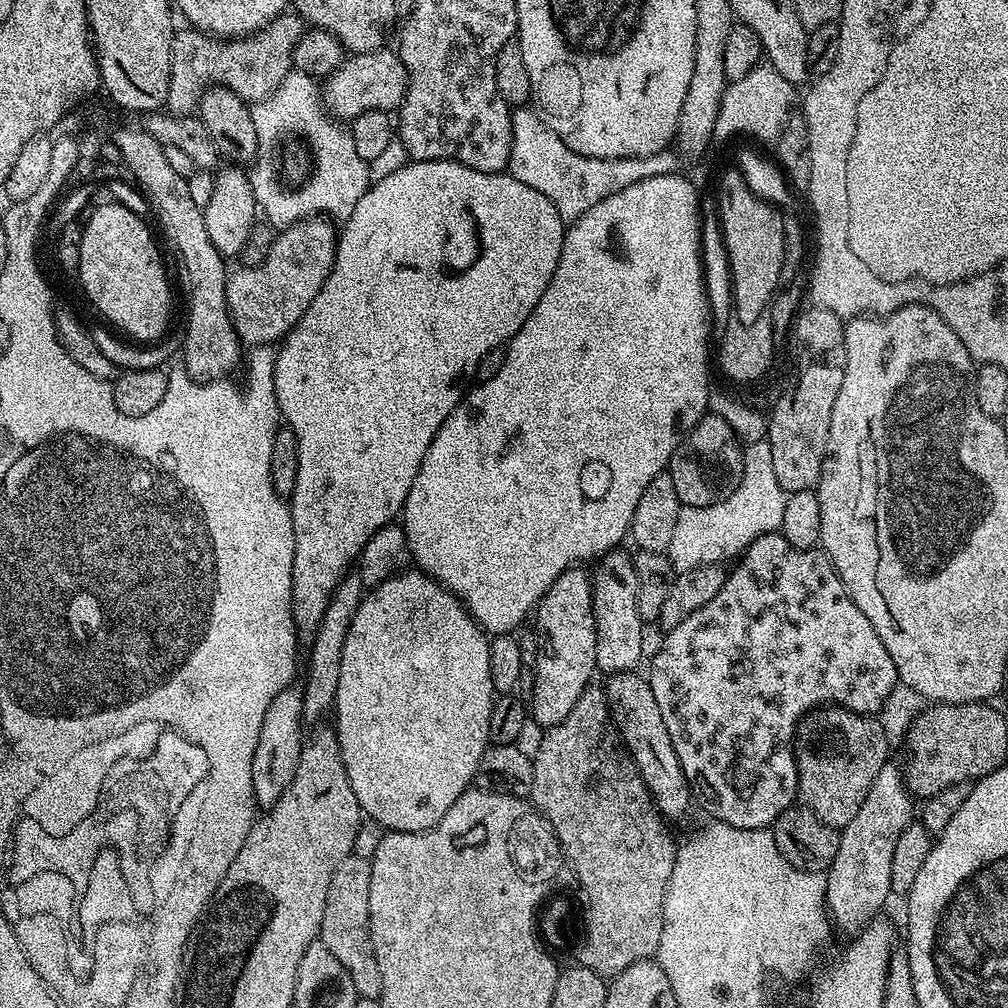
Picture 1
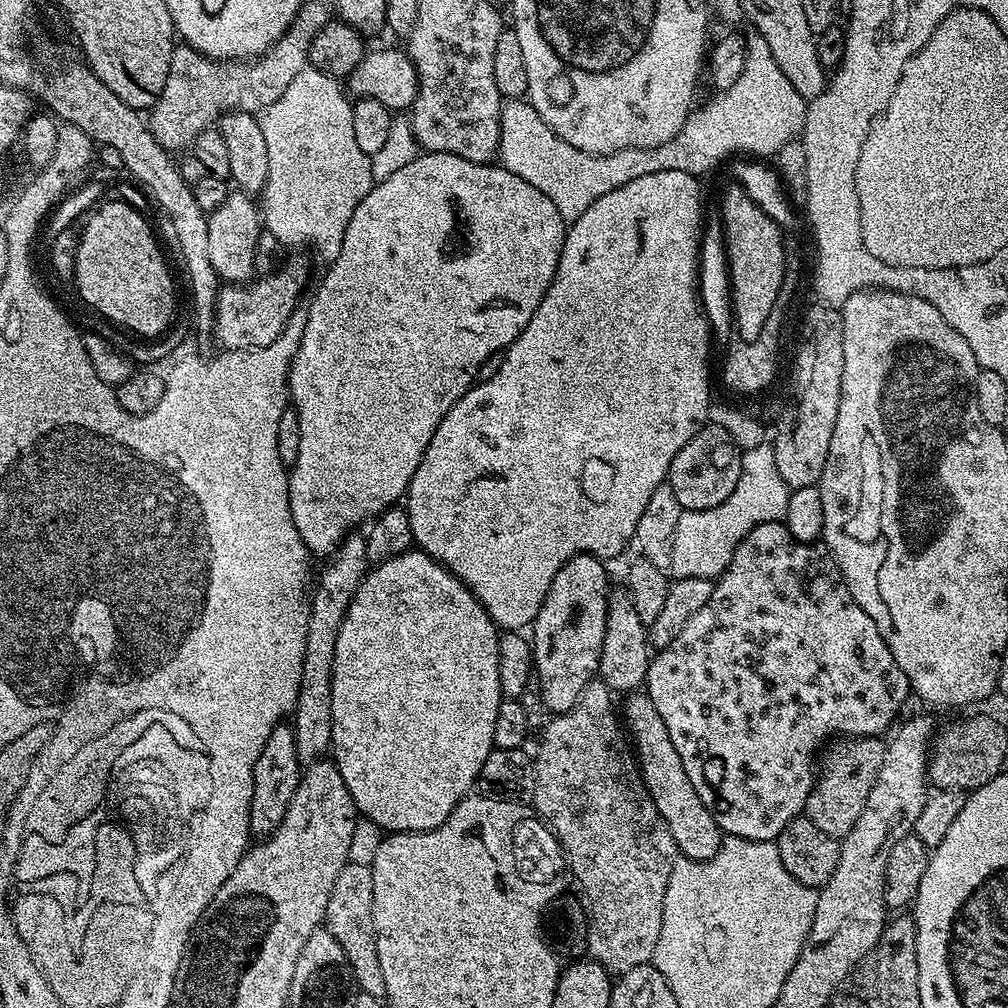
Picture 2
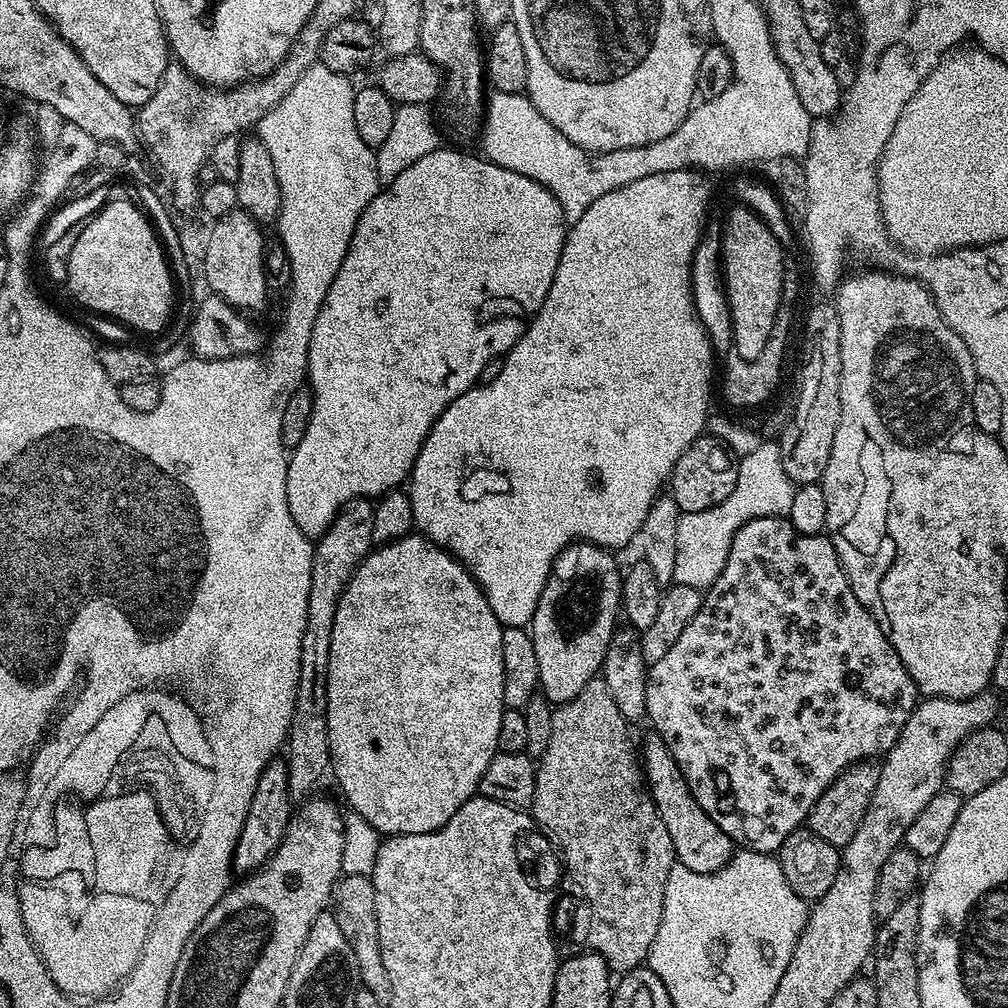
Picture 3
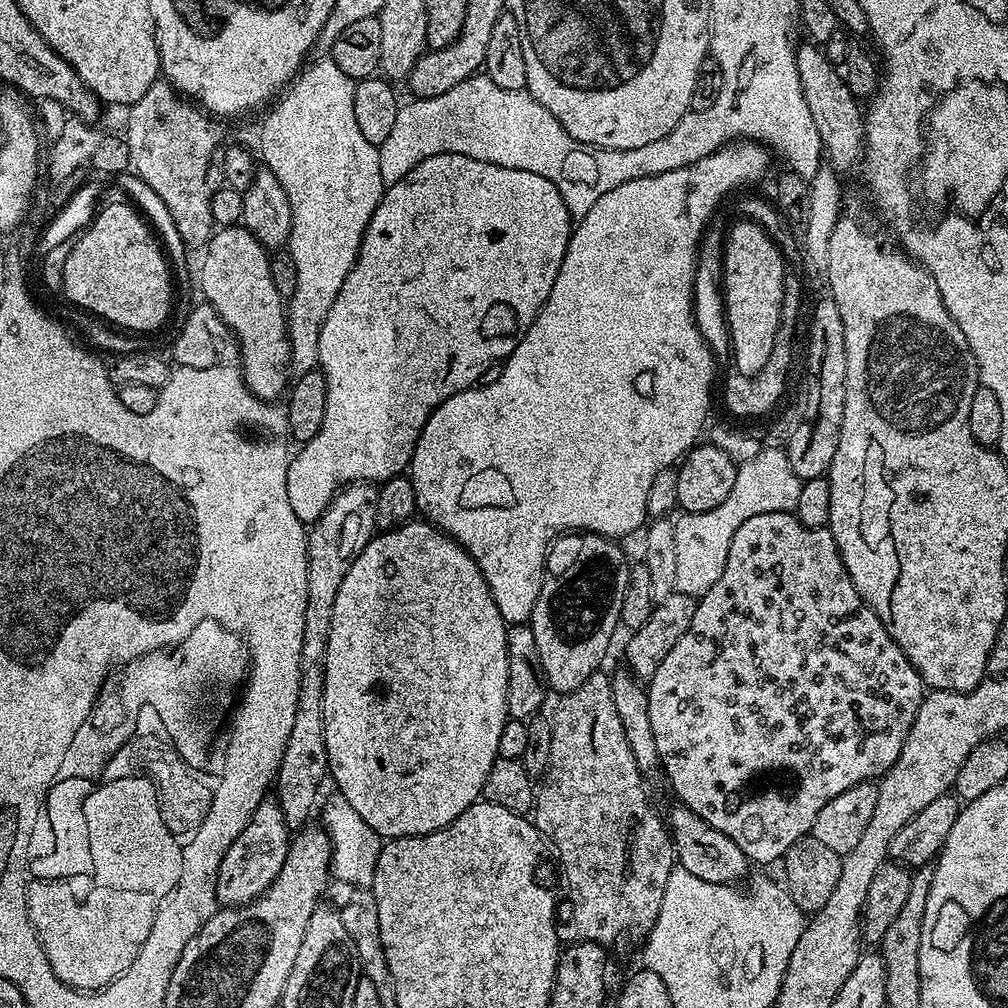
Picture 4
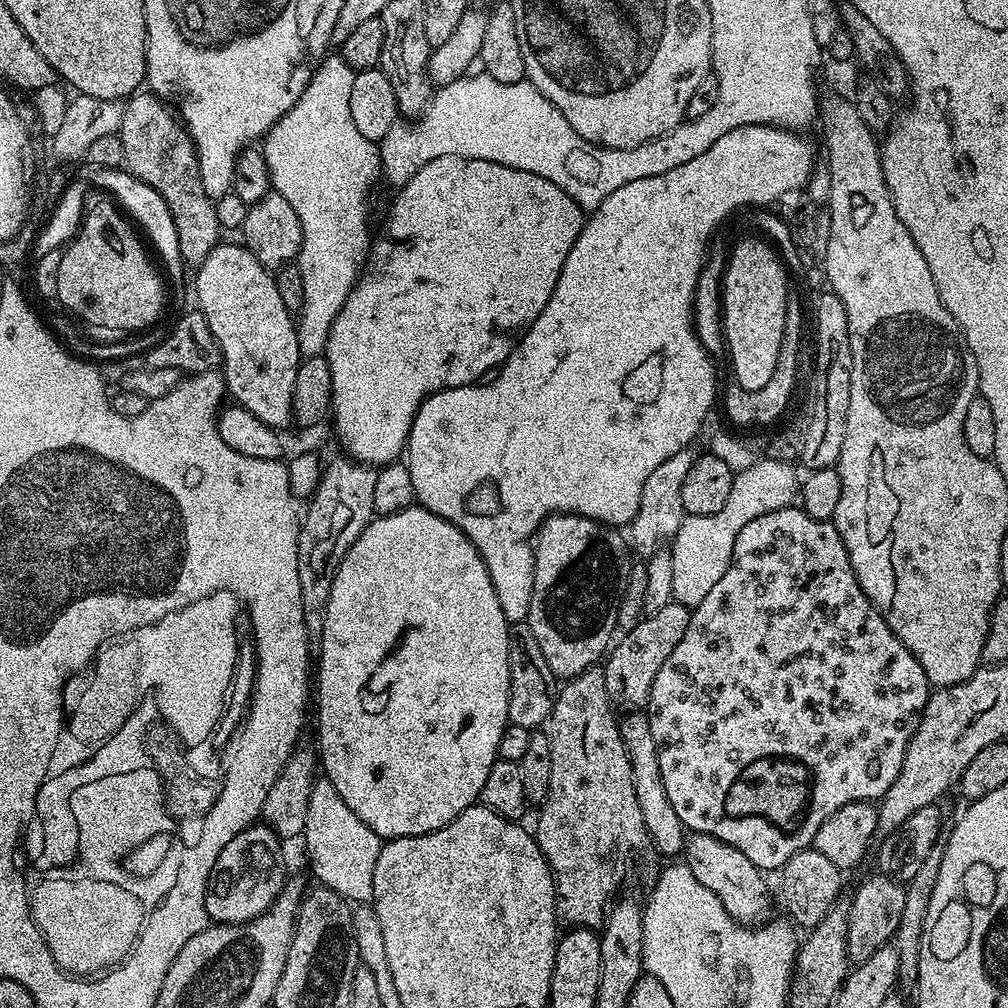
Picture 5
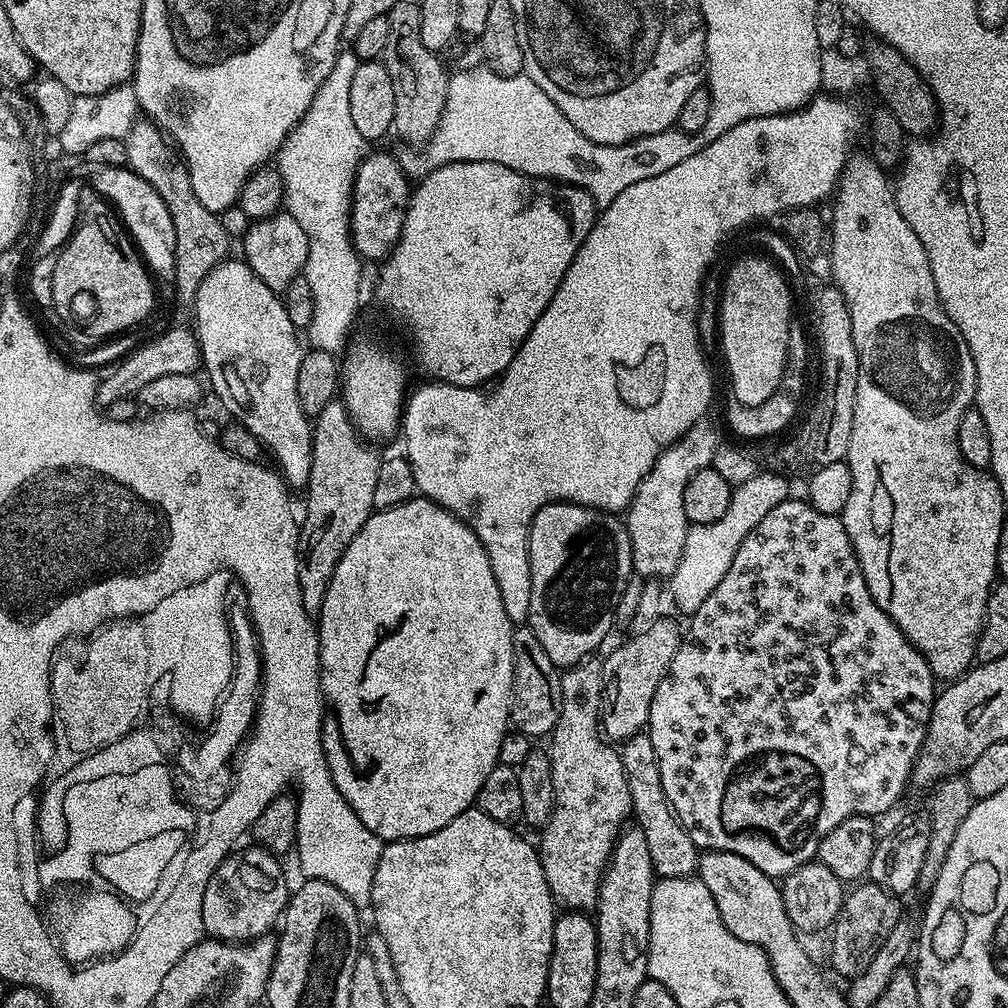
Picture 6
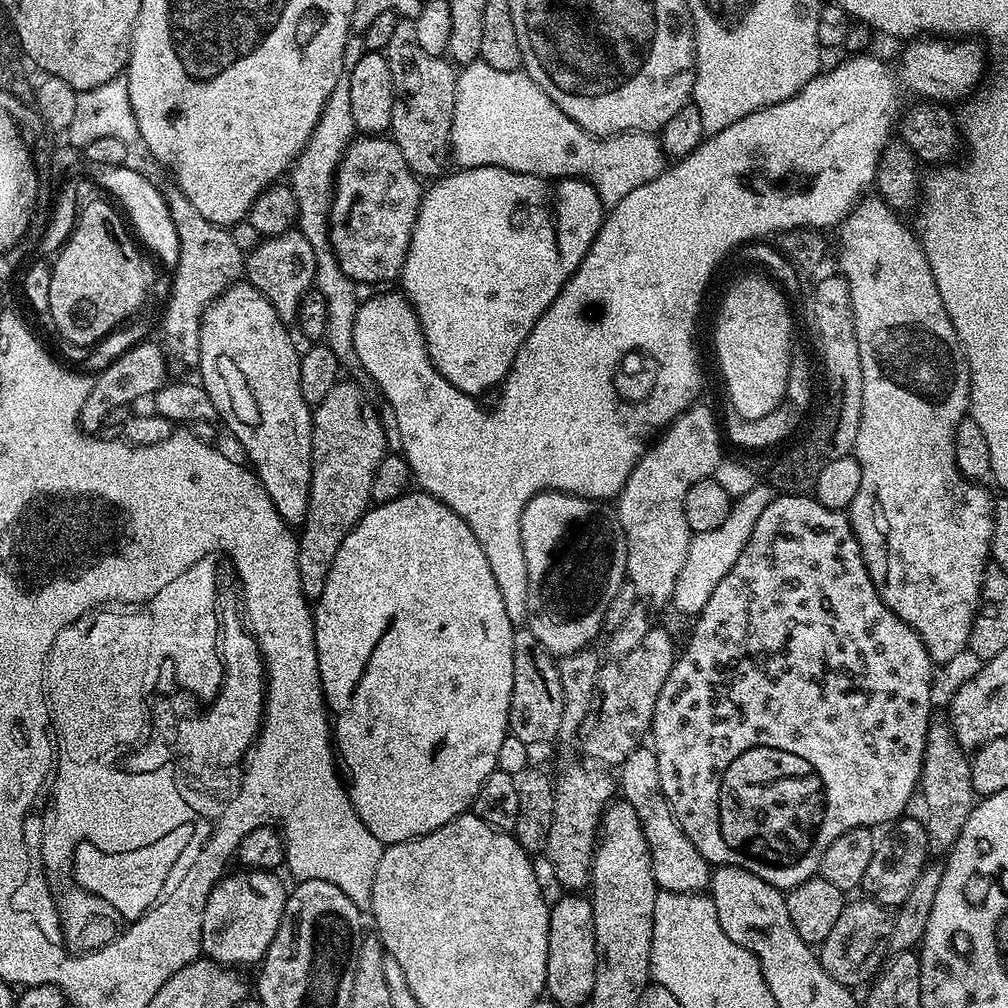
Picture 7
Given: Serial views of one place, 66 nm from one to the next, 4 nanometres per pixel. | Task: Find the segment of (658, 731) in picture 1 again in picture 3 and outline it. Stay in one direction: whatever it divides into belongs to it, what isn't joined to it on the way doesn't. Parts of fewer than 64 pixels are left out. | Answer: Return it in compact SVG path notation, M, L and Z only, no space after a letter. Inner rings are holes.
M649 734L645 738L642 771L648 793L670 834L670 842L674 842L678 863L698 874L710 874L726 867L734 851L734 841L716 825L710 814L706 814L706 810L702 810L702 806L698 806L698 802L690 794L690 786L684 781L684 775L678 770L662 737Z

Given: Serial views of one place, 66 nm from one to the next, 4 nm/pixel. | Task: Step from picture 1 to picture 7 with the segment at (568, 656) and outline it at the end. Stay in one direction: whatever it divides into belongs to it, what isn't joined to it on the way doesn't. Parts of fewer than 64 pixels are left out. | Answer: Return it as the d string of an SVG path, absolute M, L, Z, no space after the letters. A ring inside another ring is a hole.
M538 492L526 506L522 514L522 554L526 554L526 574L528 575L528 619L526 626L546 646L546 650L551 652L553 657L569 656L578 650L589 647L599 632L604 628L604 615L606 606L610 606L610 598L618 594L620 587L626 583L628 567L626 566L626 538L620 525L620 520L616 517L615 511L607 503L599 500L587 500L585 496L571 496L568 492Z

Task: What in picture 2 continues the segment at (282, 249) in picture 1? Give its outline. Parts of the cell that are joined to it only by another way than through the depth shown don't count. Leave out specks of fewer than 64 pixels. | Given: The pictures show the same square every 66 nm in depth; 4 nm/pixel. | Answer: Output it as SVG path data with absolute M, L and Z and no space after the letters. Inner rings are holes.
M296 256L285 268L243 285L223 285L216 300L212 332L227 351L261 348L281 336L290 314L301 307L300 295L308 284L308 264Z

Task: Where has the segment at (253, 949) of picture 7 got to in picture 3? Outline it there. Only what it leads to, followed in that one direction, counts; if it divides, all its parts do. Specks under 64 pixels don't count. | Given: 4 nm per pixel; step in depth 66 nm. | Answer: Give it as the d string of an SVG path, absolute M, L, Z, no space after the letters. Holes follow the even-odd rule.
M274 758L262 770L262 778L258 778L242 834L232 856L232 868L240 874L250 874L260 868L278 850L293 815L294 799L288 789L288 765L283 759Z

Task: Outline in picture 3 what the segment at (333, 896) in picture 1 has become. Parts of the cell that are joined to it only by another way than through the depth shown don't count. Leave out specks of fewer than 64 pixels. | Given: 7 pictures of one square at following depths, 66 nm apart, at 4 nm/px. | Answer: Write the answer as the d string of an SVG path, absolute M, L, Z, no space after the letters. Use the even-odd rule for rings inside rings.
M345 875L339 881L334 893L334 915L342 934L346 934L346 942L350 942L350 950L354 950L354 962L360 975L359 983L369 988L378 998L378 1002L388 1005L390 1002L390 974L386 974L386 966L382 963L382 946L378 946L378 922L374 906L374 886L367 876Z

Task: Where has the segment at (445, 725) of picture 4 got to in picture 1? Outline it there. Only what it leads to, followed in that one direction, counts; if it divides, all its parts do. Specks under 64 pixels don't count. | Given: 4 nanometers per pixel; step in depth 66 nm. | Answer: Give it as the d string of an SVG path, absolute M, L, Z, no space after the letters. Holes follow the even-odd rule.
M405 570L399 572L397 576L391 576L389 580L383 580L377 588L371 589L361 599L358 610L354 614L354 618L350 622L350 630L346 634L346 642L342 646L342 671L338 673L338 690L336 691L336 703L334 705L334 716L336 712L336 721L334 727L336 729L336 737L338 738L338 746L342 750L342 762L346 766L346 778L350 778L350 790L354 790L354 798L358 798L358 806L361 813L367 819L373 820L375 824L379 824L381 828L388 832L425 832L427 828L432 828L438 822L442 822L442 814L446 814L446 810L450 810L450 806L454 806L454 802L458 802L458 798L463 792L468 791L473 787L476 771L478 770L478 762L482 758L482 754L488 747L490 741L488 731L490 730L490 710L494 703L494 689L492 679L490 678L490 636L481 628L475 618L465 610L459 598L449 590L438 583L433 576L428 576L426 573L419 570Z

